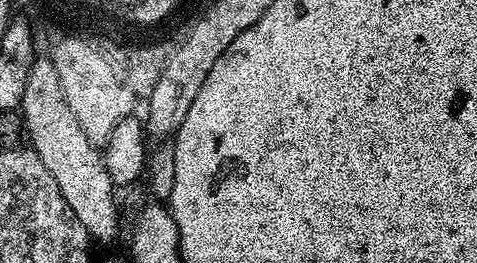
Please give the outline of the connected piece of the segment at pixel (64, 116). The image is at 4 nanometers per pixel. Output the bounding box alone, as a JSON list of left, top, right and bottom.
[19,57,115,242]

